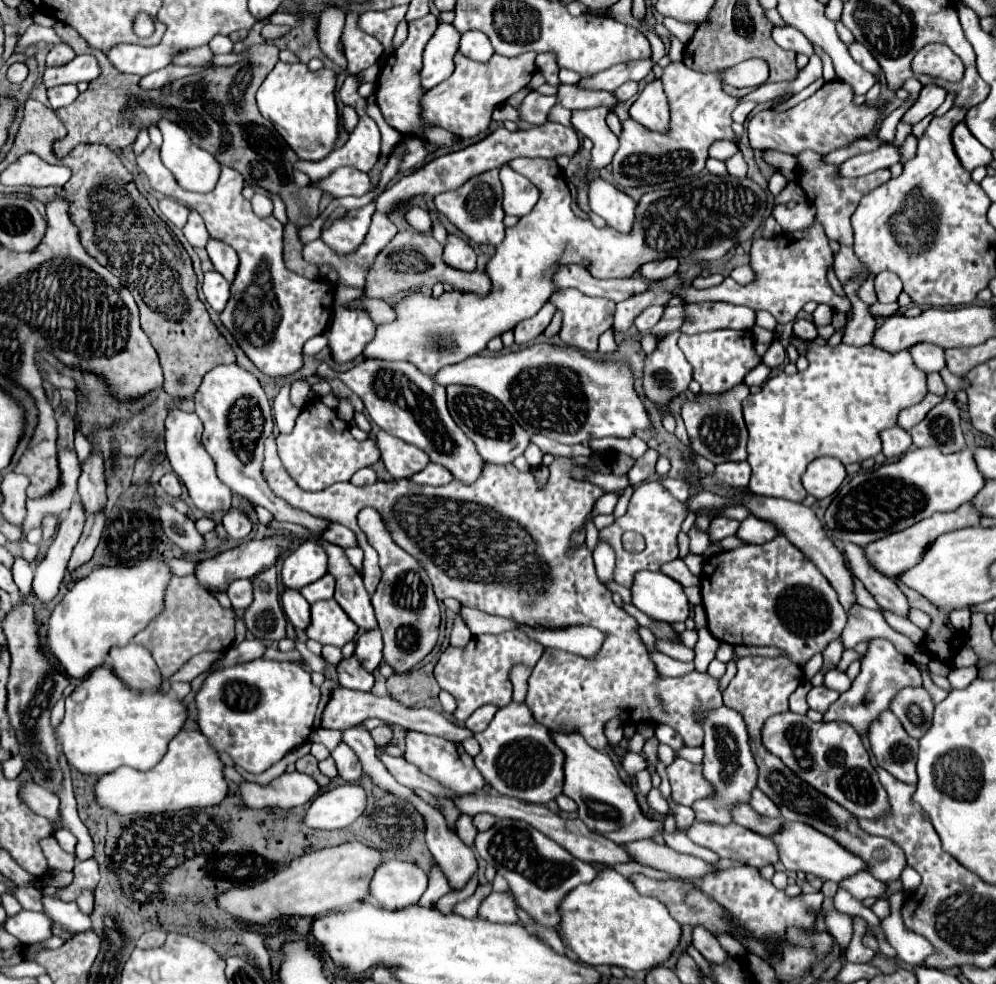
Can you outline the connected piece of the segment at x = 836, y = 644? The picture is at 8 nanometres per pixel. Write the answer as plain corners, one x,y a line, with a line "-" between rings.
840,637
840,639
834,639
834,641
822,651
822,655
824,655
824,667
822,667
820,673
826,673
826,671
830,671
830,669
836,669
836,663
840,661
842,651
844,651
842,637

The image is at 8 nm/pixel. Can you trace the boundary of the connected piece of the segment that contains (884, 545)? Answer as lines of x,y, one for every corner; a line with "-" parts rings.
972,503
968,505
962,505
962,511
956,509
956,511
946,511
946,513
936,513
932,515
930,519
924,519
904,531
898,531
894,535
888,535
884,539
878,539
876,543
870,543
864,551
866,551
866,557
870,559
870,563
882,571
884,575
888,577
894,577
898,573
904,573
908,569
912,569
916,563
920,563
926,547
930,547
942,533
950,533
950,531
956,531
960,529
960,515
962,515
962,527
972,527
972,525
978,525
980,523
980,513
976,515
976,509

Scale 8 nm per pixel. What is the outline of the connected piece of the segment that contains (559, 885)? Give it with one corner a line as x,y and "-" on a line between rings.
498,819
488,831
476,835
474,847
478,855
508,881
514,899
550,929
560,923
560,901
564,895
582,883
592,883
592,879
598,875
590,863
576,859
556,841
548,839
544,833
524,821

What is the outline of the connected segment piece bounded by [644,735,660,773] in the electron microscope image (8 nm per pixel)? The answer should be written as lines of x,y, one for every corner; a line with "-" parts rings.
656,735
650,737
650,739
646,741
646,745
644,745
644,753
648,755
648,761
650,761
650,767
648,767
650,773
656,769
656,761
658,761
658,757
656,757
656,749
658,749
658,745
660,745
660,741
656,739

